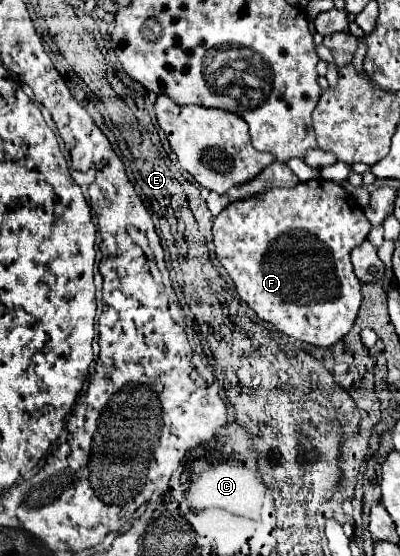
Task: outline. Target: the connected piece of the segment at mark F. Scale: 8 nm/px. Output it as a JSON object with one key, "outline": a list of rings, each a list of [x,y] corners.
{"outline":[[[312,179],[312,181],[306,181],[306,183],[298,183],[296,187],[292,189],[274,189],[274,191],[266,191],[264,195],[258,195],[254,199],[246,199],[246,201],[236,201],[236,203],[230,203],[216,219],[214,219],[214,246],[215,254],[218,257],[218,261],[222,263],[222,267],[228,271],[228,275],[232,277],[234,285],[236,285],[236,291],[238,295],[242,297],[242,301],[246,301],[254,311],[256,315],[274,325],[280,333],[292,337],[292,339],[298,339],[302,343],[310,343],[310,345],[316,345],[316,347],[330,347],[334,343],[338,343],[354,325],[354,319],[358,315],[358,309],[360,309],[360,301],[362,301],[362,293],[360,293],[360,283],[358,283],[358,277],[354,275],[352,271],[352,263],[350,263],[350,251],[354,247],[358,247],[370,233],[370,221],[366,219],[364,211],[360,207],[356,207],[356,201],[352,199],[352,195],[342,187],[342,185],[334,185],[334,183],[326,183],[326,181],[318,181],[318,179]]]}

